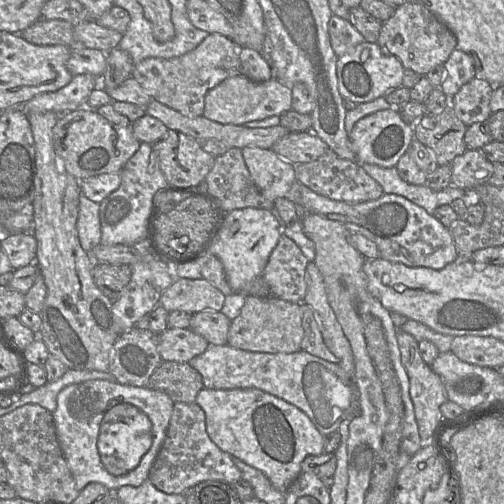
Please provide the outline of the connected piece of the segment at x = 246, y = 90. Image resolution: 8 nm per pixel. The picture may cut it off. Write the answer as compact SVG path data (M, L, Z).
M243 75L234 76L221 82L207 92L204 99L203 116L221 124L244 125L247 122L263 120L292 109L292 91L277 78L255 82Z

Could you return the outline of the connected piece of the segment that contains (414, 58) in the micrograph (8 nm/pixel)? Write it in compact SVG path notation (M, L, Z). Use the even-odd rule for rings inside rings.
M416 1L396 7L394 14L382 24L376 43L386 53L397 57L405 69L421 76L443 65L457 48L455 35L423 4Z

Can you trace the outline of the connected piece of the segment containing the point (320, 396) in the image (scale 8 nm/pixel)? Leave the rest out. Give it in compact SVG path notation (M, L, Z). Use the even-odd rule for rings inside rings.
M209 343L202 354L188 363L200 373L204 388L256 388L272 394L303 411L324 437L338 431L344 420L360 414L358 393L349 386L349 374L338 363L325 361L302 349L294 353L264 353Z

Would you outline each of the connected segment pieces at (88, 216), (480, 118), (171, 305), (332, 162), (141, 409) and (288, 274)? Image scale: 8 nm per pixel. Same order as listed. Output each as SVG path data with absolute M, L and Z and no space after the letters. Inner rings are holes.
M80 193L76 228L80 244L87 253L100 244L99 203L91 201L82 193Z
M475 77L450 98L450 106L466 126L486 121L492 114L490 99L493 91L494 87L488 81Z
M175 278L161 295L159 305L167 312L175 310L195 314L201 311L220 311L225 295L207 280Z
M330 149L315 161L296 164L295 173L296 181L332 200L360 203L378 199L384 194L380 184L370 177L356 160L342 159Z
M88 380L63 388L57 395L57 407L52 412L56 435L80 492L89 483L100 483L115 492L122 486L137 487L148 479L166 436L174 402L164 392L147 386L124 385L117 381Z
M282 234L262 273L262 280L270 289L270 297L292 303L302 303L307 291L305 275L308 263L309 261L297 244Z

